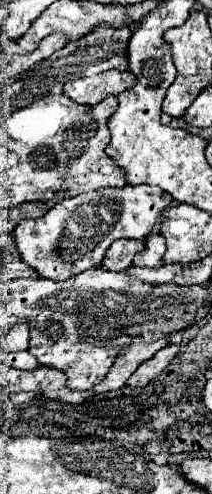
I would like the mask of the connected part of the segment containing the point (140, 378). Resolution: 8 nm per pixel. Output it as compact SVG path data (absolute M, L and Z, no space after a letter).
M168 344L166 348L162 348L160 352L156 352L150 360L142 362L140 368L128 378L128 384L134 386L134 388L148 386L150 382L154 382L170 366L170 362L178 356L178 352L180 352L180 346Z

